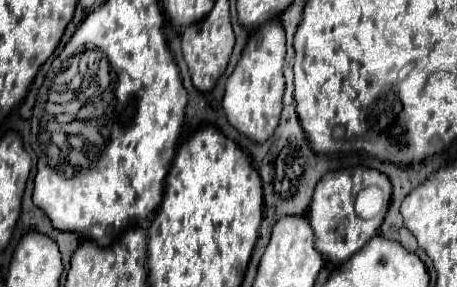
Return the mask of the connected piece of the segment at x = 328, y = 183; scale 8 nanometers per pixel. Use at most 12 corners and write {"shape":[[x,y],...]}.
{"shape":[[362,166],[325,174],[309,206],[317,252],[343,266],[377,234],[387,210],[359,220],[357,192],[391,182]]}

